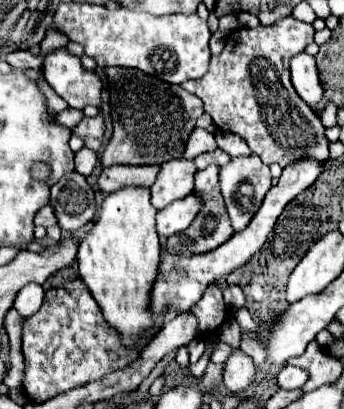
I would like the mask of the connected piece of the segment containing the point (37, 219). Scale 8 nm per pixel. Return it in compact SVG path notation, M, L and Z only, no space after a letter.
M50 205L41 208L34 217L35 226L43 226L45 228L57 225L57 218L54 209Z

